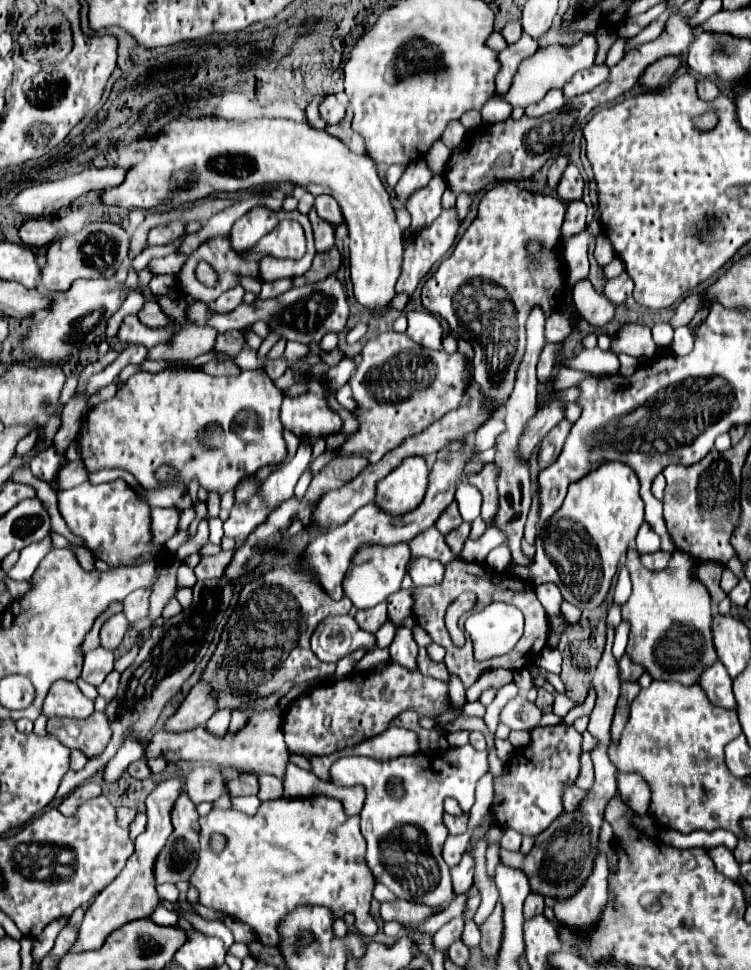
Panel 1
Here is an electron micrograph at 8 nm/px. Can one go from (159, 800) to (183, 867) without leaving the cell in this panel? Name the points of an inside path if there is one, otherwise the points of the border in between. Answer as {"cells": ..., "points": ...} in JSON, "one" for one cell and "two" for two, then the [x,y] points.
{"cells":"two","points":[[157,884],[154,875],[156,859],[172,834],[173,825],[170,813],[173,804],[180,796],[180,791],[184,788]]}

